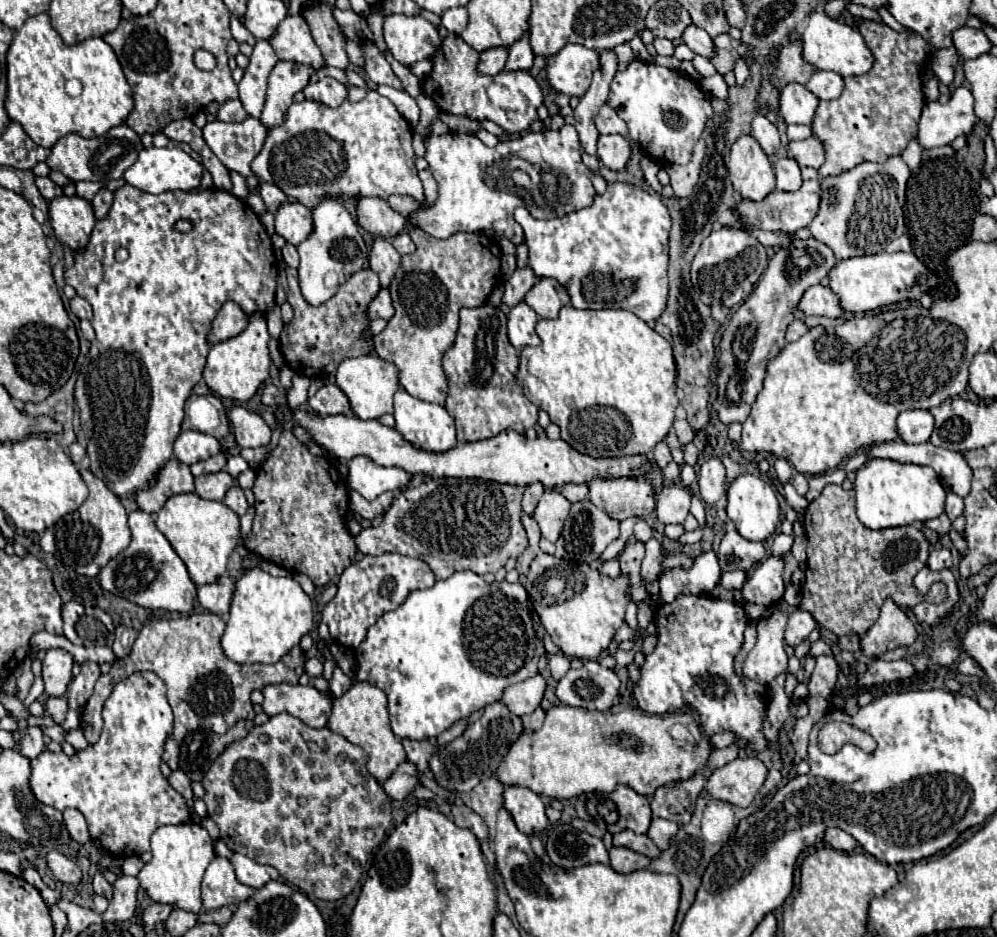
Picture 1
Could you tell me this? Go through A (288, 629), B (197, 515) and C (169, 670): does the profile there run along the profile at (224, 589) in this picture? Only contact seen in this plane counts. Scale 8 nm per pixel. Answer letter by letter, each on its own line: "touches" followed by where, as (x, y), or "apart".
A: touches (233, 595)
B: touches (212, 582)
C: touches (214, 613)

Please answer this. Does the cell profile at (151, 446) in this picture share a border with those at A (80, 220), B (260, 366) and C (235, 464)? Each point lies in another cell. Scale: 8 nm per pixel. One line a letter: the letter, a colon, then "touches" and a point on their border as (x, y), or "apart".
A: touches (88, 241)
B: touches (205, 362)
C: apart

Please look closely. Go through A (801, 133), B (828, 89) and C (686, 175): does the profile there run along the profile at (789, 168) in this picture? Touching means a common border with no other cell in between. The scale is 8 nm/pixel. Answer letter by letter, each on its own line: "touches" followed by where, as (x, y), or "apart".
A: apart
B: apart
C: apart

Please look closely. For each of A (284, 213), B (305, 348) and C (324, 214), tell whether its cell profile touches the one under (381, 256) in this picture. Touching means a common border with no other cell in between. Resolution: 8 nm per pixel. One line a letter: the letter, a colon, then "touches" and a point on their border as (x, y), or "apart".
A: apart
B: touches (375, 272)
C: touches (368, 257)

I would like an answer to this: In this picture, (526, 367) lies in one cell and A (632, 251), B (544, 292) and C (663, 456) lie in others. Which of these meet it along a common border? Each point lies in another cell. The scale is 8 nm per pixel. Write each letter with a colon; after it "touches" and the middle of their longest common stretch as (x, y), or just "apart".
A: touches (614, 307)
B: touches (552, 318)
C: touches (656, 444)

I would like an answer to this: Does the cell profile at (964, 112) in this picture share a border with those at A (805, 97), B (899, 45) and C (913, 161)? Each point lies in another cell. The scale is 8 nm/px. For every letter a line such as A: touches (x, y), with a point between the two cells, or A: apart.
A: apart
B: touches (919, 118)
C: touches (918, 143)

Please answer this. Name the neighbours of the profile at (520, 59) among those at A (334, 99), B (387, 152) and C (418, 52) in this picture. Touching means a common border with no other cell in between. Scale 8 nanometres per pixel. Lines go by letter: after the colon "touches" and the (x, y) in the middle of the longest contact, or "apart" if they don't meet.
A: apart
B: apart
C: apart

